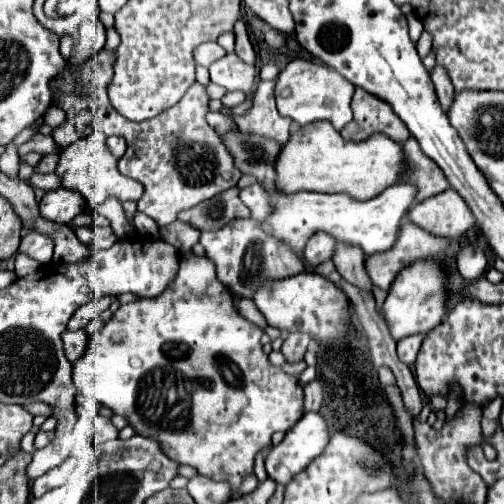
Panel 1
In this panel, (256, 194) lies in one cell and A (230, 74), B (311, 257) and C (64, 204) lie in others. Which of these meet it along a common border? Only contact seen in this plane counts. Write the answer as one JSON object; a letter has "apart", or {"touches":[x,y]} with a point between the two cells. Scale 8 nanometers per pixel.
{"A":"apart","B":"apart","C":"apart"}

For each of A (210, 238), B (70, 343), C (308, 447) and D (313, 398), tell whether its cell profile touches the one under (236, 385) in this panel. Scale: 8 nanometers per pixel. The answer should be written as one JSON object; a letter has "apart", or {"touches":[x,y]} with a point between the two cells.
{"A":{"touches":[218,277]},"B":{"touches":[84,351]},"C":{"touches":[295,423]},"D":{"touches":[302,399]}}

